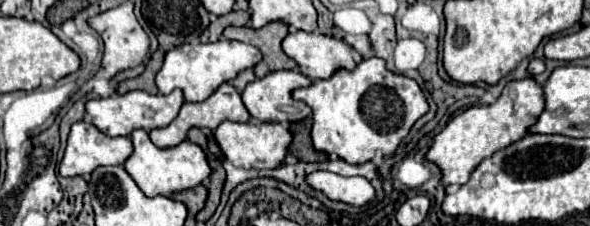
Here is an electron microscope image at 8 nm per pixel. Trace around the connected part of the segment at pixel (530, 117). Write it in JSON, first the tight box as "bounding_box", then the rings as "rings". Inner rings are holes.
{"bounding_box":[425,77,543,185],"rings":[[[531,77],[521,81],[509,81],[501,97],[493,105],[473,105],[455,115],[447,127],[433,137],[433,143],[425,155],[427,161],[441,169],[443,185],[463,185],[469,181],[469,173],[495,151],[509,147],[529,133],[529,125],[537,121],[543,109],[543,87]]]}

